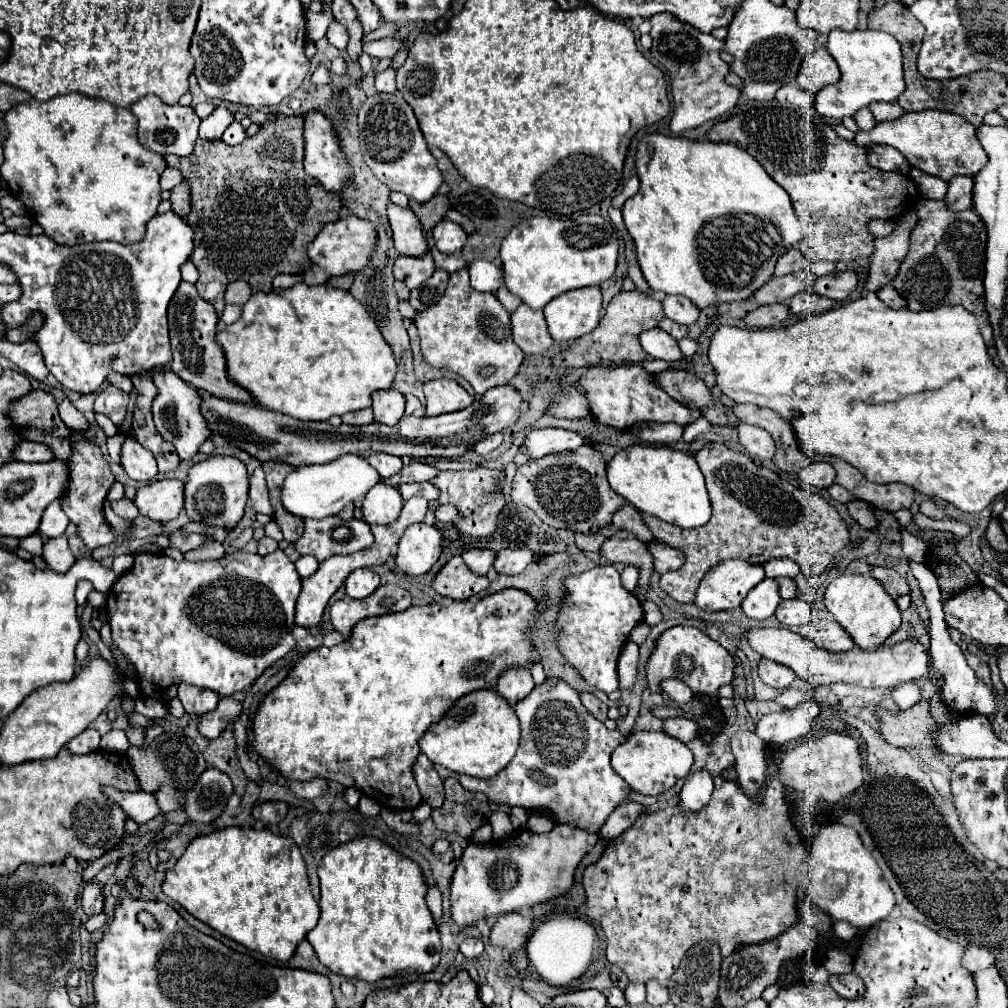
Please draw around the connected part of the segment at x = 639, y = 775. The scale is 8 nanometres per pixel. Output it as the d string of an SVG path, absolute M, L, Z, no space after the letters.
M634 732L628 736L624 744L620 744L612 752L612 768L618 776L622 776L628 786L644 796L656 796L670 790L676 780L688 776L690 766L694 762L688 746L664 732Z

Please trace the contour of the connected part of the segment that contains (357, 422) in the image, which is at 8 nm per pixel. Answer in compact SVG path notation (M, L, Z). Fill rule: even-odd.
M364 408L364 410L356 410L356 412L348 412L342 416L342 422L344 424L350 424L350 426L366 426L370 422L374 422L374 416L372 416L372 410L370 408Z

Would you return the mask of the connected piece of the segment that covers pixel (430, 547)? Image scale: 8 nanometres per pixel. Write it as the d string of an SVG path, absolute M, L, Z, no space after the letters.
M412 524L398 544L396 566L410 574L426 574L442 554L442 532L436 526Z

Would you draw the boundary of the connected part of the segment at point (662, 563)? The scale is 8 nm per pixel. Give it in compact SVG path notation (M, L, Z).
M650 542L648 548L652 550L652 556L654 556L654 570L660 574L678 570L686 562L686 556L678 548L672 548L668 544Z

